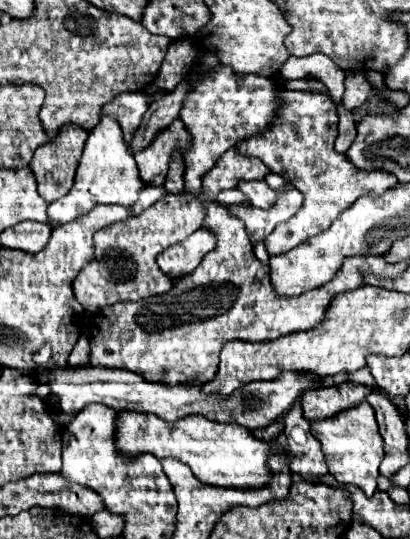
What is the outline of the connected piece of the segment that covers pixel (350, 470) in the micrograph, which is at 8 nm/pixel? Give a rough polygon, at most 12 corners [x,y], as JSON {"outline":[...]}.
{"outline":[[361,402],[309,422],[331,476],[373,496],[385,456]]}

